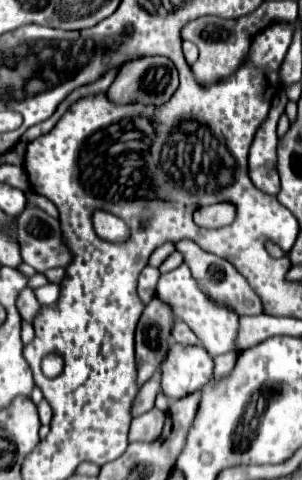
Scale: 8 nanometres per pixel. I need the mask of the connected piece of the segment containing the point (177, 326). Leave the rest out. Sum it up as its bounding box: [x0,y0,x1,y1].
[172,320,200,344]

